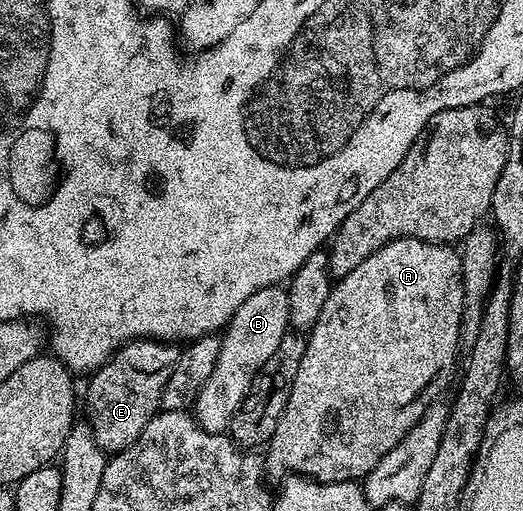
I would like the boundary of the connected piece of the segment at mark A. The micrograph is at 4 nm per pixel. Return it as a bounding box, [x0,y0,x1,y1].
[264,236,465,484]

